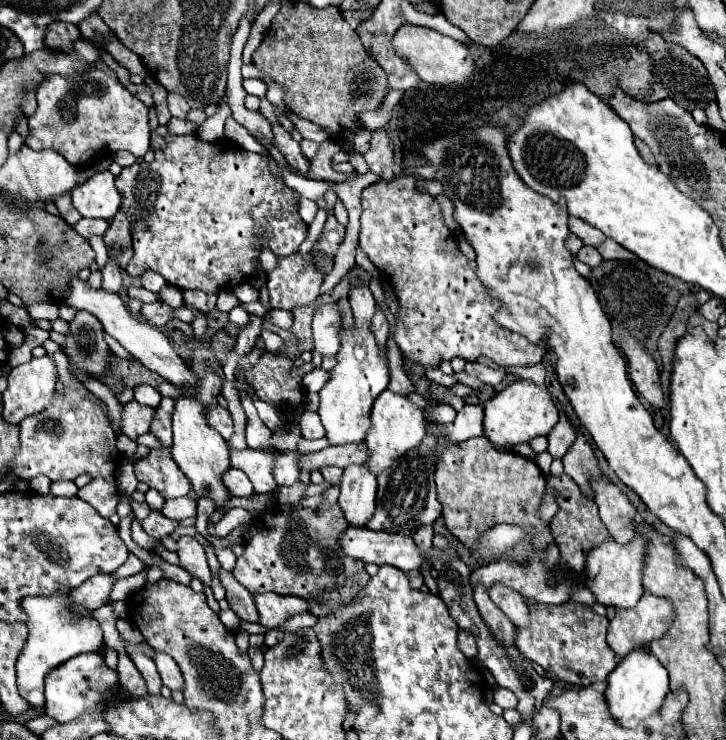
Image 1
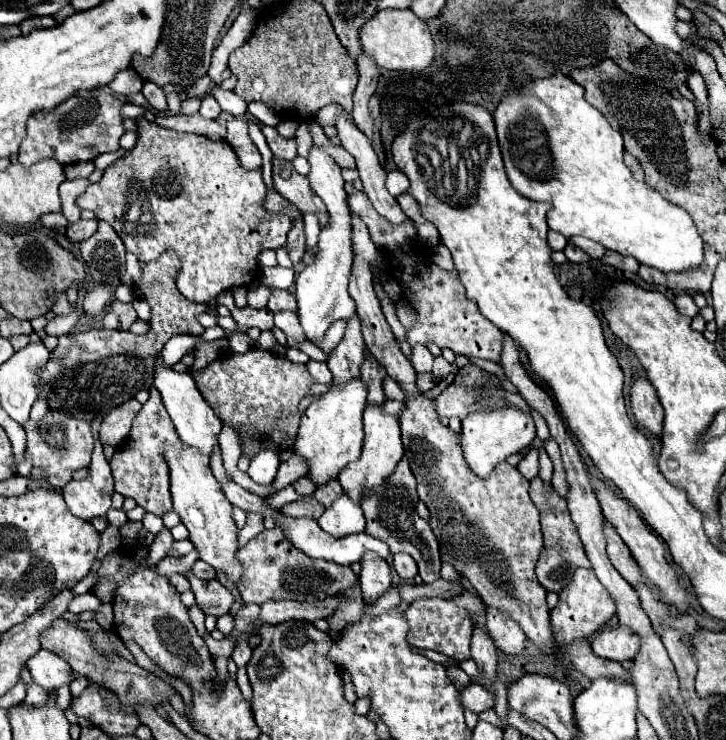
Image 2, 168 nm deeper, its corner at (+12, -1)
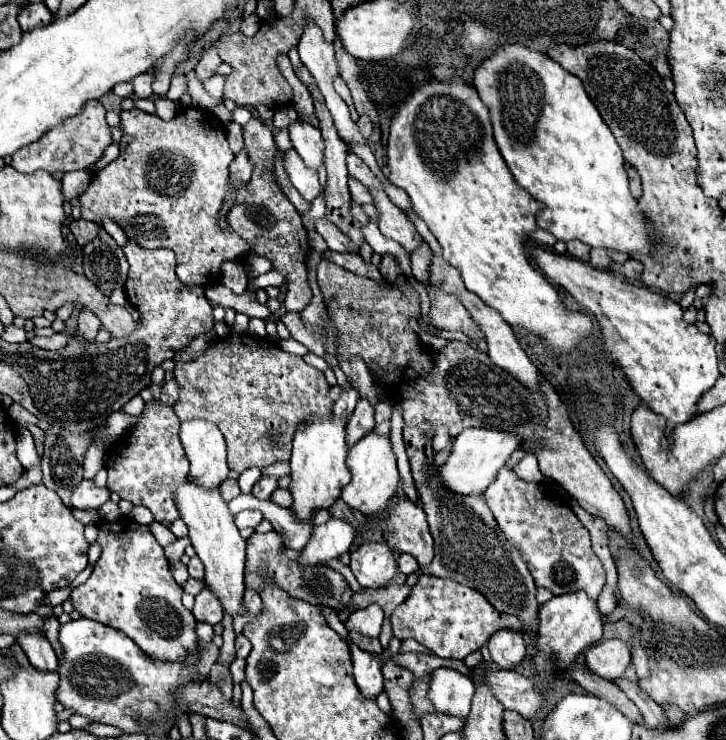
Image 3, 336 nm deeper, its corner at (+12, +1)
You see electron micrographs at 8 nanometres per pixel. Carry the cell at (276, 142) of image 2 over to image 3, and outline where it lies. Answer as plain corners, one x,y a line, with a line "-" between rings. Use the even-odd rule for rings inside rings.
256,167
248,185
248,201
244,205
232,207
228,215
228,223
236,233
242,233
246,241
252,241
252,251
262,257
268,257
274,263
274,269
284,273
288,281
288,291
284,299
286,311
302,311
312,297
308,291
308,273
306,273
306,259
310,253
310,245
306,239
306,231
302,225
302,217
296,207
286,199
277,183
274,183
272,173
264,167

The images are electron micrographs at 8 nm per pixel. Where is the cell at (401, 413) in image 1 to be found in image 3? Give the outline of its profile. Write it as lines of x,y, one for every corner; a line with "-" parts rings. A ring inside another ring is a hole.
376,431
366,433
358,443
352,445
352,453
348,453
348,467
352,467
352,481
342,489
344,501
368,517
384,517
386,505
400,483
390,437

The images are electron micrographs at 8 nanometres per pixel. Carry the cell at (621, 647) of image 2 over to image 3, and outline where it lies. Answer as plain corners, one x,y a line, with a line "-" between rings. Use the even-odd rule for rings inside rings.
622,639
598,641
586,651
586,667
608,681
622,677
628,665
630,665
630,649

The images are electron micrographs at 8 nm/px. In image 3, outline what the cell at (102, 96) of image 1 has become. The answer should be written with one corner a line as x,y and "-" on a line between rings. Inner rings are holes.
86,101
86,105
82,107
82,111
78,115
64,119
58,127
44,133
32,145
18,149
12,155
12,167
20,173
32,173
38,169
44,169
50,173
88,169
104,155
104,151
110,143
112,143
112,131
106,121
106,109
102,107
100,101

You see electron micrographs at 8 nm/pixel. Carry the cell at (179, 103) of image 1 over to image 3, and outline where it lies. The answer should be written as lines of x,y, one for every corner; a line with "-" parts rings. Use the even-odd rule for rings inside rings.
142,73
142,75
138,75
138,77
132,81
132,85
134,85
134,93
136,93
140,99
148,99
148,97
152,97
152,87
150,87
150,83
152,83
152,75
150,75
150,73

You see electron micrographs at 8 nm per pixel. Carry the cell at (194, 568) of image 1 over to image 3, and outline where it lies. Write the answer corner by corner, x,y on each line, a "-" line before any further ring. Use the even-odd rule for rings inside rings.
204,585
204,589
196,595
196,603
194,603
194,609
192,609
196,621
204,621
204,623
210,623
210,625
216,625
222,621
222,605
220,605
220,599
216,593
210,591
208,585

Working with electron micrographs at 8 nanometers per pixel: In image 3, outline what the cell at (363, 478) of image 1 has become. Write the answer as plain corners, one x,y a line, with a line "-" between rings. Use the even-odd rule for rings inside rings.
332,517
326,521
326,525
314,527
312,541
304,547
302,557
298,561
302,565
326,563
328,559
340,557
342,553
350,551
354,537
356,537
356,531
346,519

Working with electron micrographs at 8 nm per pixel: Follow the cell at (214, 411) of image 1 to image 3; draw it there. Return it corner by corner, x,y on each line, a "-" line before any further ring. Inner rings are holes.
206,419
182,421
180,441
190,461
190,477
198,485
218,487
228,477
226,443
214,423

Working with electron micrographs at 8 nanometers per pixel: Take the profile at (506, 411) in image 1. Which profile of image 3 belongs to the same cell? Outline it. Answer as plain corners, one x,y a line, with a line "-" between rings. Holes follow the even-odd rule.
468,427
456,437
448,461
440,467
442,481
444,485
448,485
448,489
458,491
462,495
482,495
486,487
496,479
496,473
500,471
500,467
504,467
508,457
516,449
520,449
520,445
522,445
522,439
518,435
486,429
486,427

